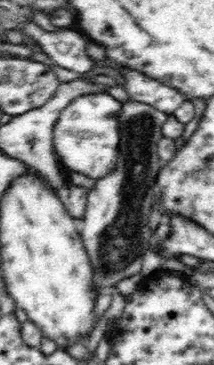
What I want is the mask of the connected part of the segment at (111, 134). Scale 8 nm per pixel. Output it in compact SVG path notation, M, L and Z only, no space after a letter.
M93 93L73 99L60 112L53 129L54 151L68 171L82 173L92 180L105 177L117 163L120 127L117 121L122 103L105 93Z

